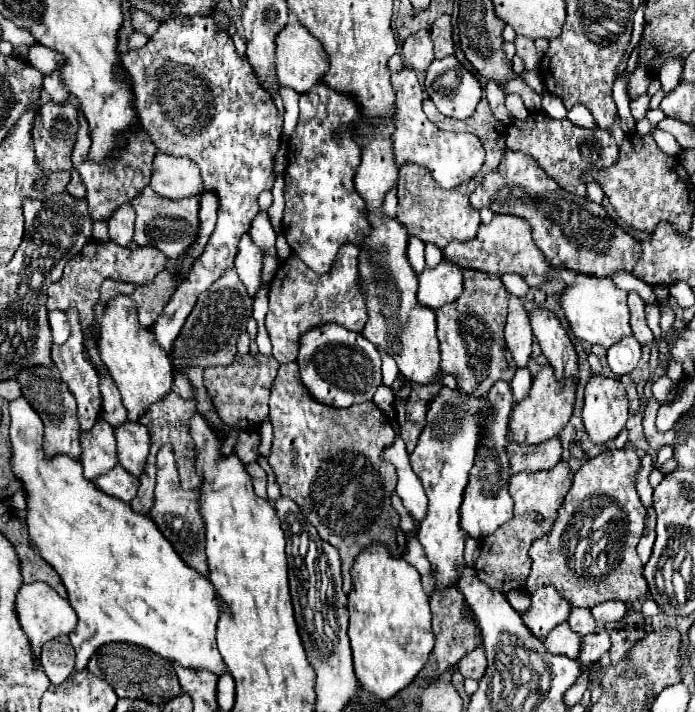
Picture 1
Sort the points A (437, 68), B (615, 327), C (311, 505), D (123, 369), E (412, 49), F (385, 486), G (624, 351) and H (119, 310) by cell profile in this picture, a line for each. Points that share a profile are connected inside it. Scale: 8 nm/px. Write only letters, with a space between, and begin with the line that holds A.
A
B
C F
D H
E
G

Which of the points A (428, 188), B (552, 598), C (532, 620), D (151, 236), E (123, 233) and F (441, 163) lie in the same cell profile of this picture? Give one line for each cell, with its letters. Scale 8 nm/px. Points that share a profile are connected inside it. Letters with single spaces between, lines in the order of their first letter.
A
B C
D
E
F

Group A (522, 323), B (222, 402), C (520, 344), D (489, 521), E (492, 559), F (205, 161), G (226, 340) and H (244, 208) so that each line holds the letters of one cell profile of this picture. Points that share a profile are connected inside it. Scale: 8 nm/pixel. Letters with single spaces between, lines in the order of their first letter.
A C
B
D
E
F H
G

